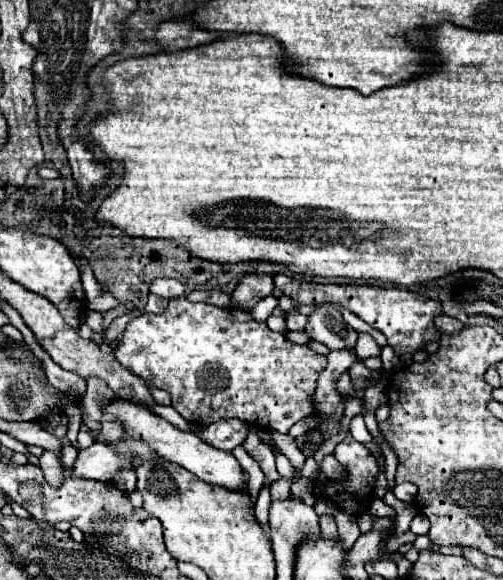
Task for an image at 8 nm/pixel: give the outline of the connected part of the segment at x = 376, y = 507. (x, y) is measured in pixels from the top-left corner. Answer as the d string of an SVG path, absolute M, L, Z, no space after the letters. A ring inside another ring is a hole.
M375 498L369 506L369 514L377 516L377 518L395 518L395 510L391 506L387 506L383 500Z

